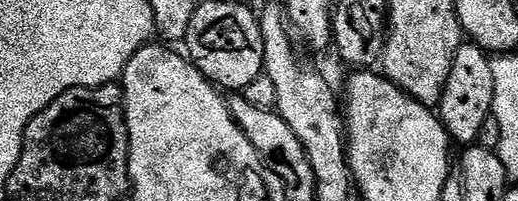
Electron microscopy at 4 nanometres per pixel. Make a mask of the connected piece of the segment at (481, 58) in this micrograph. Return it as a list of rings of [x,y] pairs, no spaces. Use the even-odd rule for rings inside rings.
[[[474,43],[459,46],[453,59],[453,71],[449,71],[449,79],[445,83],[443,98],[437,106],[437,116],[447,128],[447,135],[452,142],[460,146],[470,147],[478,142],[481,126],[491,116],[493,107],[493,67],[491,57]]]

